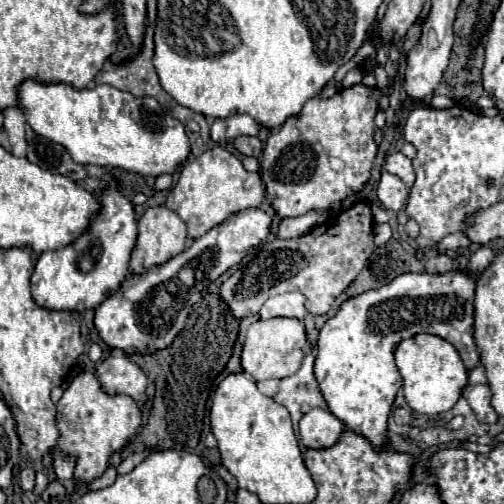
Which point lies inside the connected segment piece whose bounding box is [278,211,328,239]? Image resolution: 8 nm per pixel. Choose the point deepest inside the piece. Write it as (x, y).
(289, 228)

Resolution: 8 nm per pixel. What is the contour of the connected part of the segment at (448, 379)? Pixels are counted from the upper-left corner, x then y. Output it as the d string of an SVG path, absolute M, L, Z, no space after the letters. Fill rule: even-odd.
M416 335L396 347L396 365L402 375L402 391L412 411L422 415L438 415L456 405L468 385L468 369L458 351L436 335Z

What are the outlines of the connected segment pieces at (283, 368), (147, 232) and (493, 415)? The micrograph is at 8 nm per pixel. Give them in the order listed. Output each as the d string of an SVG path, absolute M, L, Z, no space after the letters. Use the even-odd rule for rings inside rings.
M268 319L268 321L256 321L250 325L246 343L242 349L242 367L248 375L252 375L256 381L266 381L266 379L284 379L300 367L304 359L304 349L306 349L306 331L302 321L298 319Z
M150 207L138 221L138 241L130 257L130 271L144 273L146 269L166 263L178 255L186 243L186 225L178 213L166 207Z
M472 385L470 393L468 393L468 403L480 423L498 421L498 413L492 409L490 401L492 401L492 391L488 385Z

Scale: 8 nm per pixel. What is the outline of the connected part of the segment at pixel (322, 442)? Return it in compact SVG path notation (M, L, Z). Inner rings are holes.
M310 409L300 419L300 441L306 449L328 449L340 441L344 429L344 423L330 411Z

